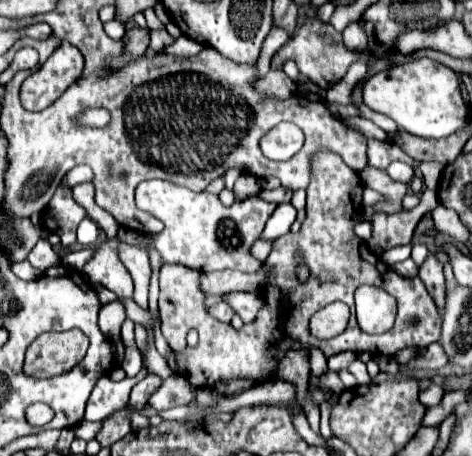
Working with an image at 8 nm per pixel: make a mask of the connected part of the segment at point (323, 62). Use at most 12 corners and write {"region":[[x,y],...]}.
{"region":[[316,18],[274,54],[272,70],[294,60],[330,88],[358,58]]}

